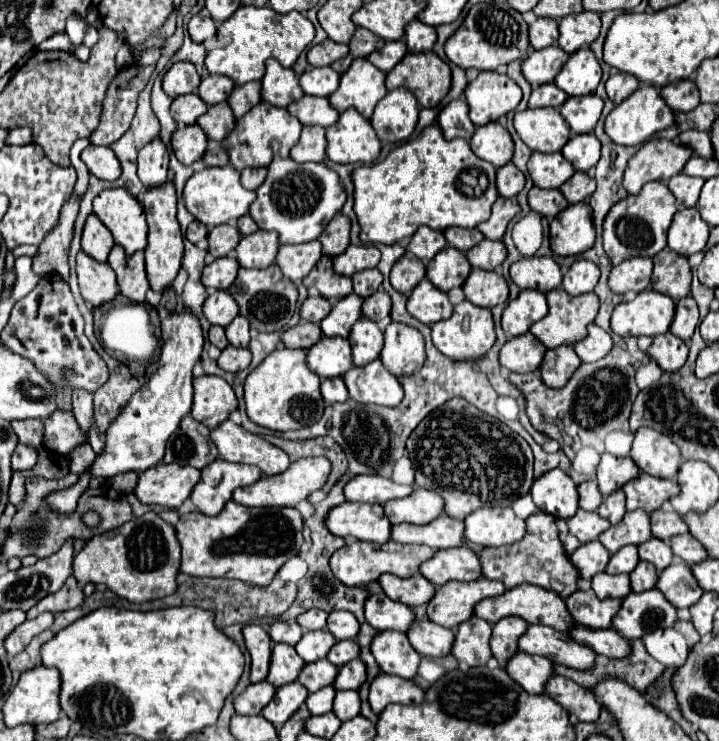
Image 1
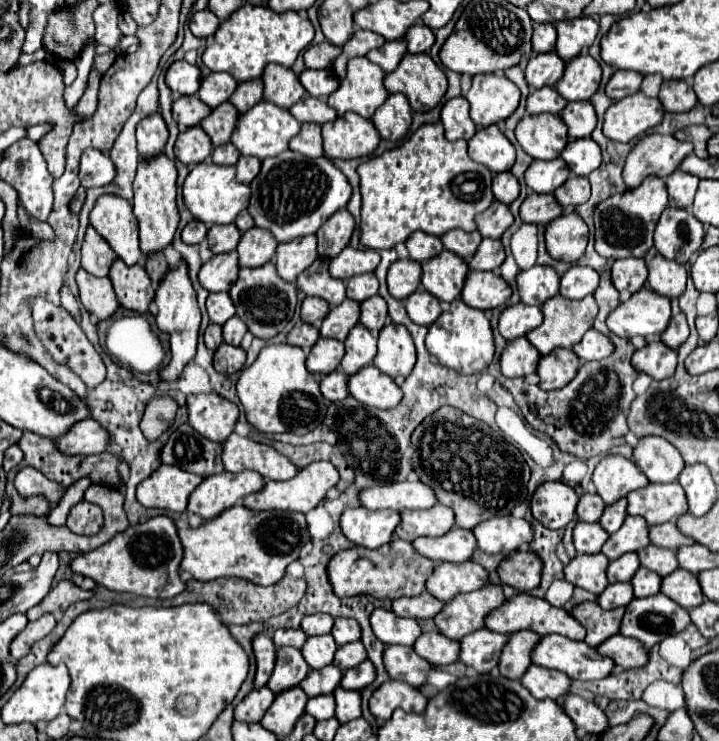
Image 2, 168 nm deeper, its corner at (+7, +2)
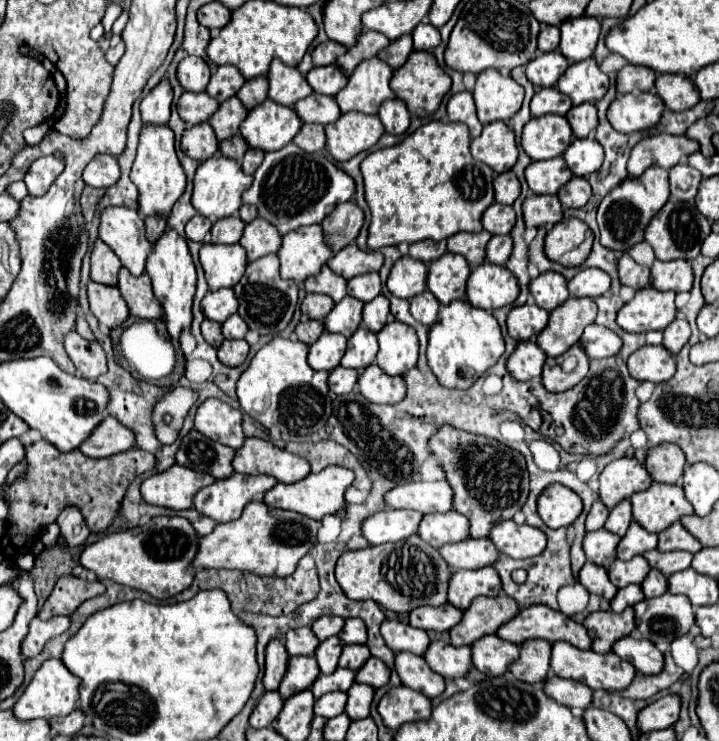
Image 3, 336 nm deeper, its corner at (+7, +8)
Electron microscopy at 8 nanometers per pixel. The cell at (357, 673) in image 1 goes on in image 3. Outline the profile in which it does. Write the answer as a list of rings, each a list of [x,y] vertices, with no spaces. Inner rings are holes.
[[[374,656],[364,664],[364,668],[360,668],[360,672],[356,672],[356,682],[364,682],[374,688],[388,684],[388,680],[390,680],[390,668],[382,660],[376,660]]]

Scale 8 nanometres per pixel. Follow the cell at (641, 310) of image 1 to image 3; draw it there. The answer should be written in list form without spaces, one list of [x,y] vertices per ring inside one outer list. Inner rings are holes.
[[[642,288],[636,296],[618,312],[618,326],[626,332],[650,332],[664,330],[676,318],[674,292],[658,292],[654,288]]]

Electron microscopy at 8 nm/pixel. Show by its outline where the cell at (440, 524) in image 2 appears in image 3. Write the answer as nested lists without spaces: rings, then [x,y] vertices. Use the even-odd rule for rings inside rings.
[[[452,510],[446,512],[444,516],[424,516],[418,534],[434,548],[440,548],[444,544],[456,544],[468,540],[470,538],[468,528],[470,528],[468,520],[460,512]]]

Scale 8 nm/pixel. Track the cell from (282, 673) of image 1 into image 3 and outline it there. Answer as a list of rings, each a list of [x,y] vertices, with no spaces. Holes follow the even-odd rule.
[[[292,656],[288,662],[288,672],[280,684],[280,696],[284,700],[288,700],[292,694],[308,690],[314,680],[318,678],[320,668],[316,658],[308,658],[308,656]]]

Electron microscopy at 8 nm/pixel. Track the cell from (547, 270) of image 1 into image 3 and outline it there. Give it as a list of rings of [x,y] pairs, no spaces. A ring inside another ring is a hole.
[[[546,272],[546,274],[540,274],[536,280],[532,280],[530,284],[530,292],[534,296],[534,302],[552,312],[554,308],[562,306],[570,294],[568,294],[568,286],[566,286],[566,278],[558,272]]]

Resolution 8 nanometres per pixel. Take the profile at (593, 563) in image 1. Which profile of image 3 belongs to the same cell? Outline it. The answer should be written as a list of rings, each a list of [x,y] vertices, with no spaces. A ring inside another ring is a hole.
[[[586,562],[584,568],[580,570],[580,576],[578,576],[578,582],[592,594],[598,594],[606,600],[612,600],[618,592],[618,588],[610,582],[608,574],[606,574],[606,568],[602,566],[596,566],[592,562]]]

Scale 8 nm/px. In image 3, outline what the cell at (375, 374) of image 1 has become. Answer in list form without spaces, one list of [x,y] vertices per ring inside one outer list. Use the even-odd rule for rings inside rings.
[[[376,364],[364,368],[364,372],[358,378],[358,390],[368,402],[376,402],[376,404],[396,404],[406,396],[404,378],[388,376]]]

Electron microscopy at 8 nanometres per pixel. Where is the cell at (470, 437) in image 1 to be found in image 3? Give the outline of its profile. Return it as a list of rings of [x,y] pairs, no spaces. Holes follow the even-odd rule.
[[[440,428],[432,438],[430,448],[442,462],[446,478],[454,490],[454,510],[470,520],[472,538],[488,538],[496,522],[512,520],[524,506],[524,500],[528,498],[528,470],[524,456],[516,450],[456,428]]]

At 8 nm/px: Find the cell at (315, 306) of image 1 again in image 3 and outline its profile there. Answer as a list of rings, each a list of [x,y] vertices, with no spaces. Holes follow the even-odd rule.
[[[306,294],[300,308],[302,308],[302,314],[306,314],[308,318],[324,320],[330,314],[330,310],[334,308],[334,302],[326,294]]]

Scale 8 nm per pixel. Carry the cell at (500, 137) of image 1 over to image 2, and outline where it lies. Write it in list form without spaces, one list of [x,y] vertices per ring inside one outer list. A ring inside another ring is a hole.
[[[490,124],[486,128],[480,128],[468,140],[468,156],[474,162],[484,164],[490,172],[498,174],[512,168],[516,150],[508,142],[508,138],[500,132],[500,128],[496,124]]]

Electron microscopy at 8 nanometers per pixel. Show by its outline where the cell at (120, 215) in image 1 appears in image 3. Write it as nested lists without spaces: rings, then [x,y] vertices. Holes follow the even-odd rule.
[[[106,208],[100,216],[100,240],[112,248],[122,266],[134,276],[144,274],[144,262],[152,244],[144,232],[144,220],[136,210]]]

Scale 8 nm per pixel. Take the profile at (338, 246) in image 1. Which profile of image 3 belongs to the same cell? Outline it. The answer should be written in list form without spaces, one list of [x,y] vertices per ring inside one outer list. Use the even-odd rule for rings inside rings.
[[[344,202],[334,208],[332,214],[328,214],[322,222],[324,236],[332,252],[340,252],[344,246],[348,246],[358,234],[364,224],[364,212],[354,202]]]

